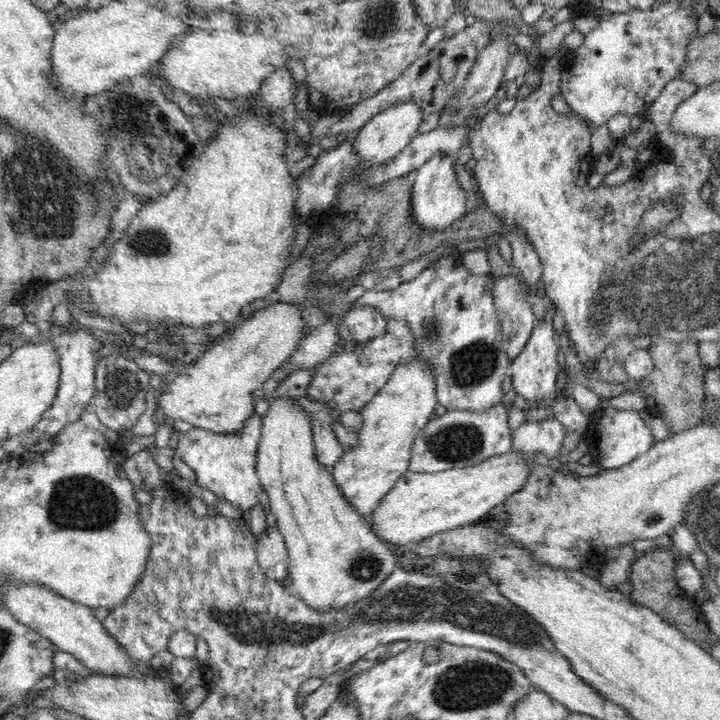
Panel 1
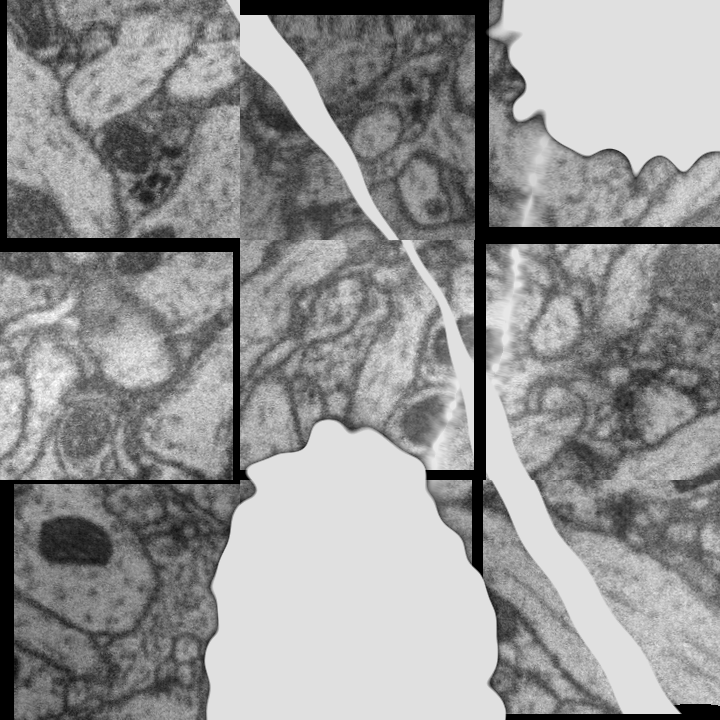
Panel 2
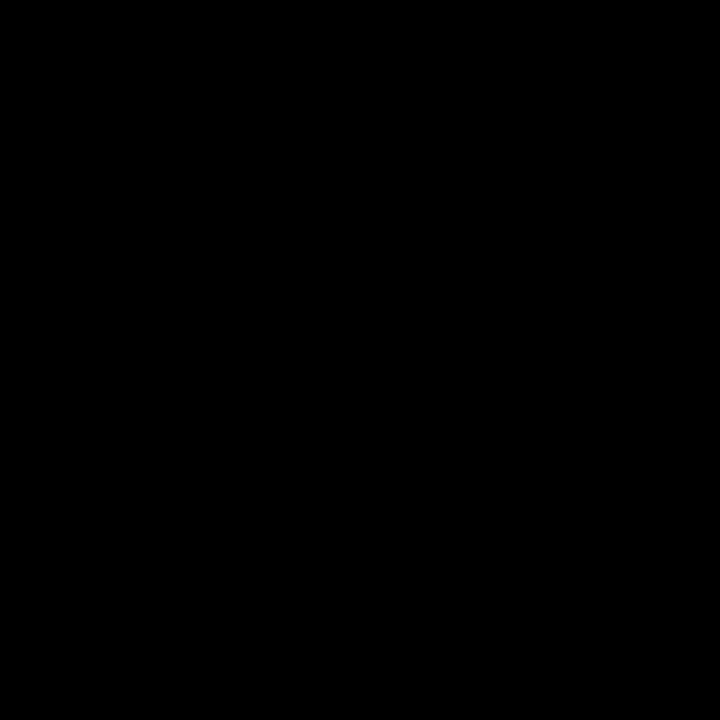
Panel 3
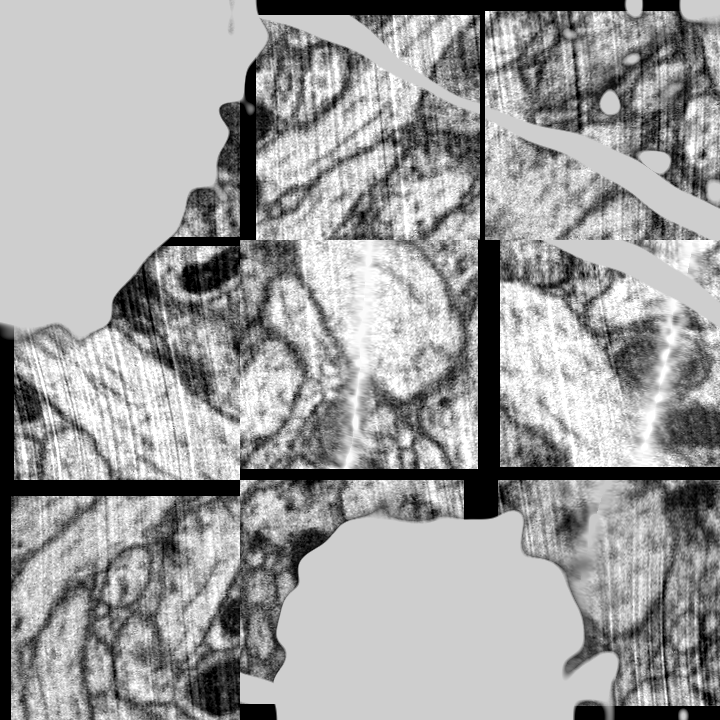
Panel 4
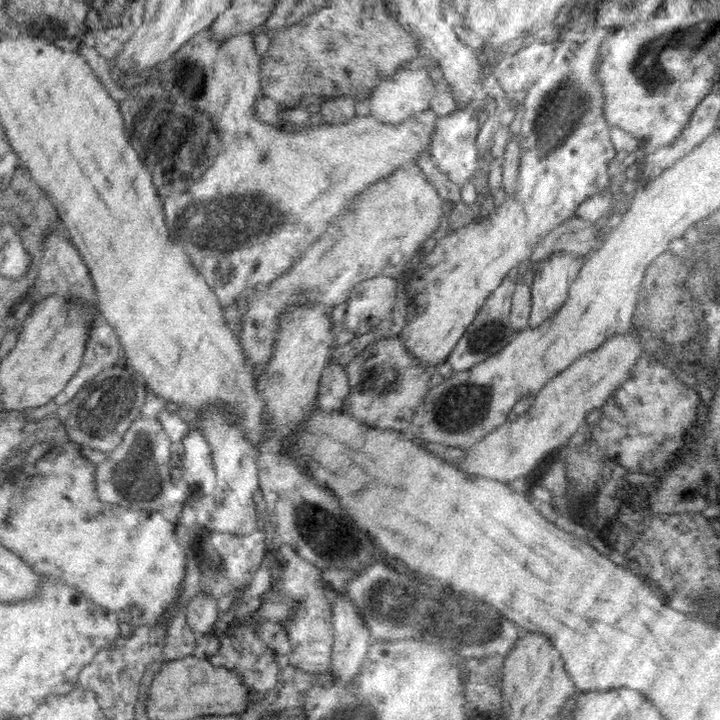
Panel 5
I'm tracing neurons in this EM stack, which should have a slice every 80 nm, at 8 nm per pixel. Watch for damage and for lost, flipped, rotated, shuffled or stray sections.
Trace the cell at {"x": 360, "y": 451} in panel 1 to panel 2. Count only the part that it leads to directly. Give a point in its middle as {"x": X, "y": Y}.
{"x": 392, "y": 366}

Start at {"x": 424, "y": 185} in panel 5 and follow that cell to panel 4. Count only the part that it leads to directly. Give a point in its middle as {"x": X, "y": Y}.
{"x": 128, "y": 514}

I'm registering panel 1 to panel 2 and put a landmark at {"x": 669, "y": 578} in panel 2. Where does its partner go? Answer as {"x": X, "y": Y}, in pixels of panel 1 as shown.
{"x": 645, "y": 613}

